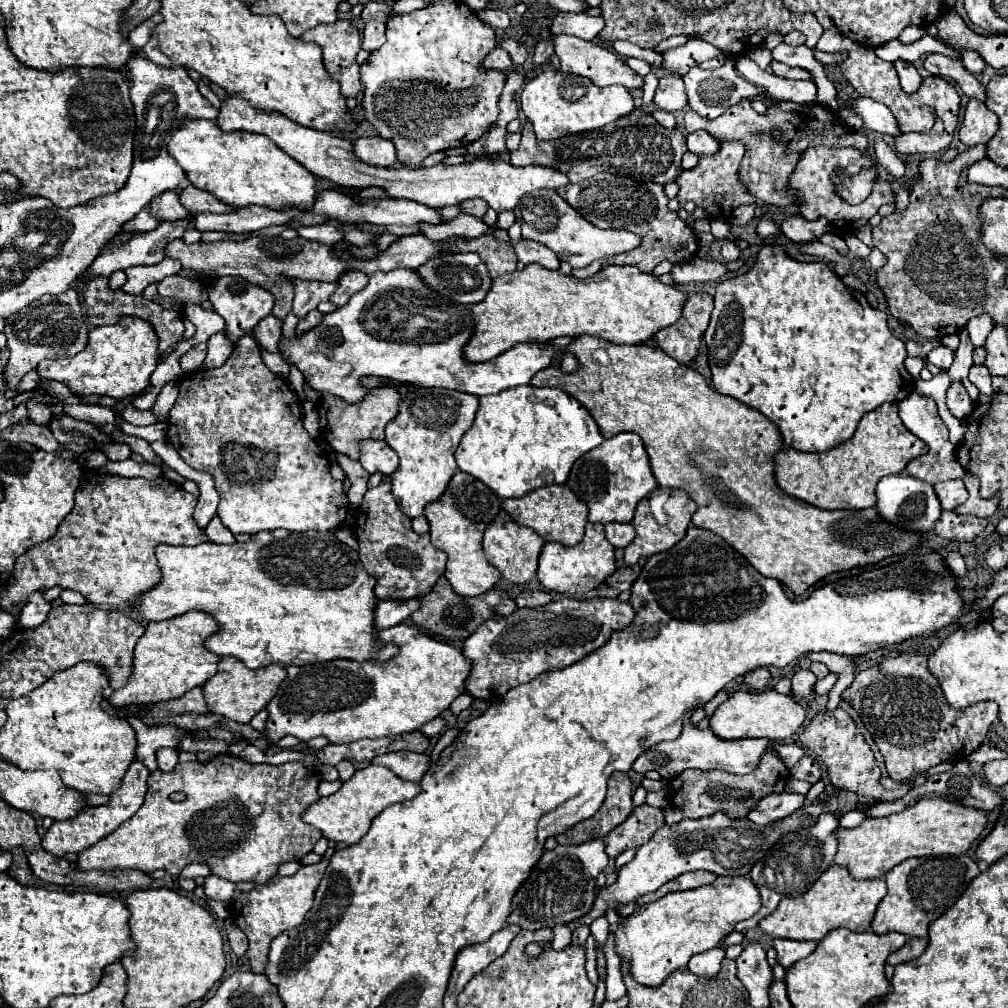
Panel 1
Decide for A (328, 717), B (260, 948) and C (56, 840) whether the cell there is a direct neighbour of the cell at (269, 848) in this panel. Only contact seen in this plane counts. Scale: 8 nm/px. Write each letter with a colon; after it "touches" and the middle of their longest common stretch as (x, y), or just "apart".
A: apart
B: touches (268, 883)
C: touches (121, 822)

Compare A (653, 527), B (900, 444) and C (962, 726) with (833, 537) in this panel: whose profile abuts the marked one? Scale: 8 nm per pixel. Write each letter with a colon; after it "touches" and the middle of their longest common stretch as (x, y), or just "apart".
A: touches (692, 500)
B: touches (804, 500)
C: apart

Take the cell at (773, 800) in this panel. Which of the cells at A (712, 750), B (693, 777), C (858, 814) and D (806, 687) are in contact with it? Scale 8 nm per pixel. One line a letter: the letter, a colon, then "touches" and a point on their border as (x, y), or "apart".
A: apart
B: touches (762, 798)
C: apart
D: apart

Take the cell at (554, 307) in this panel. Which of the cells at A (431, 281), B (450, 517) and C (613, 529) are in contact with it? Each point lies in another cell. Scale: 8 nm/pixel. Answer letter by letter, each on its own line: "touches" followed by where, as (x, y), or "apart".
A: touches (484, 295)
B: apart
C: apart

